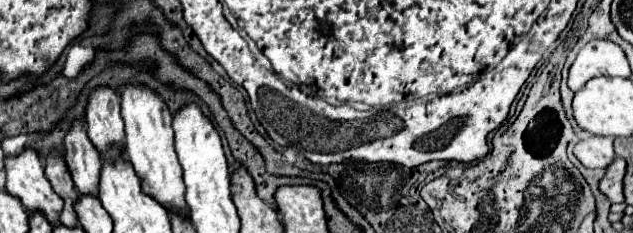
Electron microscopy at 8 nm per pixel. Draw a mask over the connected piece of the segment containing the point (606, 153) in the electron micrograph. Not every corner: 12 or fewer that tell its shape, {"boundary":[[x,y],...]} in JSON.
{"boundary":[[611,137],[579,141],[573,153],[585,167],[609,167]]}

